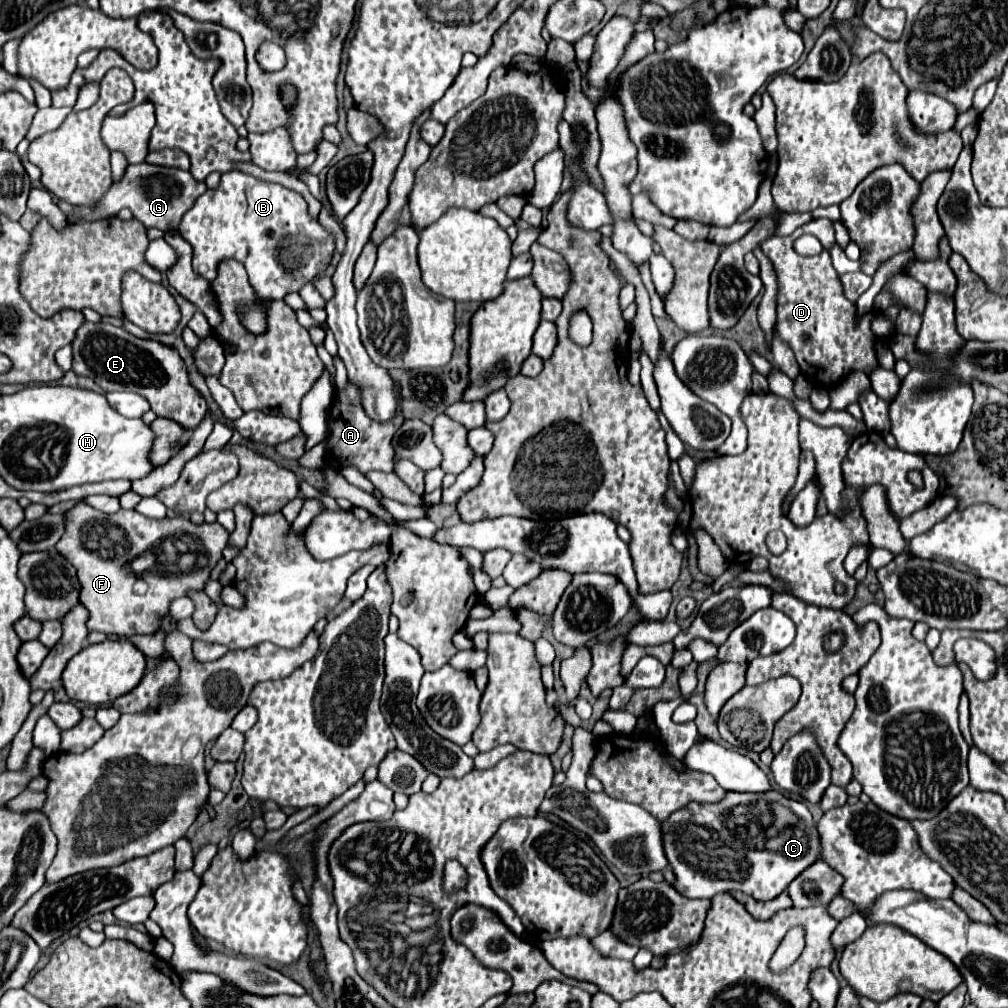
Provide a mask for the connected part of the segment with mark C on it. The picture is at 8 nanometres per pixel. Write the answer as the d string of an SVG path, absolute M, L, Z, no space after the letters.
M729 792L725 796L725 800L717 802L717 804L689 804L687 808L681 808L679 812L673 812L671 818L667 822L663 822L663 846L665 846L665 854L667 854L667 860L677 876L675 880L675 890L687 898L713 898L715 894L719 892L729 892L729 890L741 890L745 892L747 896L753 896L755 900L759 902L769 902L773 898L777 898L783 890L787 890L787 886L805 870L809 868L809 864L815 864L819 860L819 832L813 824L813 818L811 818L811 812L809 808L799 802L799 800L791 800L787 796L783 796L781 792L763 792L763 794L739 794L739 792Z

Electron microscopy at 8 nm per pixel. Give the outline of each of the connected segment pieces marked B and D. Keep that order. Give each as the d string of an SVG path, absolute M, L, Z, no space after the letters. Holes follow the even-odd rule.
M239 170L223 174L217 190L207 190L197 198L195 206L183 216L179 234L193 248L193 270L207 280L213 280L217 276L217 264L223 258L235 258L245 266L249 274L249 284L257 294L257 301L251 307L241 307L239 314L243 326L251 334L263 334L267 330L265 306L267 301L283 300L289 292L299 292L301 286L305 286L307 282L315 280L325 272L335 252L335 236L329 230L325 230L315 218L309 216L307 202L303 200L301 194L281 184L257 180L251 174L243 174Z
M811 220L797 228L791 236L773 236L761 244L763 252L771 258L777 272L779 296L777 296L777 332L785 340L799 362L803 376L811 382L825 386L835 384L853 370L869 372L877 366L875 342L871 332L871 320L877 312L865 314L855 322L855 304L851 304L841 288L841 280L831 266L829 248L835 244L835 228L831 220ZM801 234L813 234L819 238L823 252L817 256L801 256L793 250L793 242Z

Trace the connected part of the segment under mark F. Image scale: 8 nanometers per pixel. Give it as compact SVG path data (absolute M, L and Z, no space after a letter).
M81 502L73 510L69 510L67 516L69 516L69 522L65 524L65 536L57 542L57 552L63 554L77 568L77 576L79 576L79 582L81 582L81 604L91 614L89 616L89 622L87 622L87 628L89 630L99 630L99 632L105 632L105 634L115 634L119 638L131 638L135 634L155 634L159 630L159 626L161 626L161 618L165 614L169 614L171 600L181 598L181 596L187 596L191 590L205 590L205 584L207 584L207 580L211 576L211 570L215 568L217 560L221 558L221 550L227 544L227 530L221 524L217 524L217 522L215 524L205 524L205 522L203 524L193 524L185 516L153 520L153 518L147 518L147 516L139 514L137 510L119 510L115 514L103 514L103 512L91 508L85 502Z

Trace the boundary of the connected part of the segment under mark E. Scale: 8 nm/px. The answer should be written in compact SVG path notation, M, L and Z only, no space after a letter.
M85 322L73 340L73 372L93 378L107 392L135 392L149 400L159 418L169 418L187 430L195 430L207 414L207 402L189 384L187 368L177 350L155 340L141 340L111 324Z

